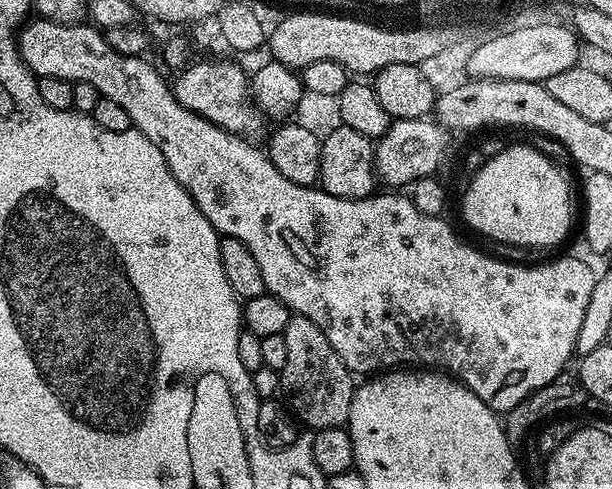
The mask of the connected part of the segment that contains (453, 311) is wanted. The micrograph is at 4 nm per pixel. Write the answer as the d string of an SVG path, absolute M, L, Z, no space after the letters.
M34 19L17 34L16 40L18 55L30 68L30 72L34 74L35 78L55 77L71 83L92 83L92 87L96 87L99 97L107 97L112 99L112 103L124 107L124 111L128 111L131 126L141 133L152 146L153 152L160 158L165 172L176 179L179 190L183 194L186 192L194 200L195 206L193 205L193 208L199 209L197 212L200 214L201 220L211 230L219 229L219 234L222 237L240 239L240 243L244 243L244 247L248 249L252 259L256 261L256 267L260 269L263 290L269 296L275 297L287 305L291 314L306 317L314 323L332 347L334 354L342 360L344 367L349 369L351 374L374 375L379 371L393 370L395 367L412 367L414 362L422 361L427 364L427 370L445 371L454 380L467 385L488 408L495 411L501 411L501 409L517 410L518 404L527 395L535 393L540 387L544 387L555 381L557 377L563 376L565 369L562 368L565 367L566 360L571 354L575 354L580 323L584 323L587 299L594 289L596 280L596 273L593 273L584 262L577 261L574 257L562 257L559 261L548 262L547 265L530 266L513 265L510 261L497 261L496 258L489 257L488 254L481 253L480 250L473 249L470 245L465 245L454 234L453 227L441 216L432 217L421 214L410 202L409 196L402 194L401 197L398 194L401 192L382 191L386 193L381 193L378 191L368 197L337 197L336 195L328 195L320 187L292 183L288 179L284 179L284 175L280 175L280 171L276 171L276 167L259 146L257 149L256 146L249 145L246 142L249 140L235 133L229 133L226 129L219 128L218 125L213 125L211 121L204 120L198 113L188 111L182 106L175 99L171 86L167 82L166 85L162 82L161 75L145 61L147 59L145 56L129 57L112 51L106 43L105 36L93 24L57 25L51 21Z

